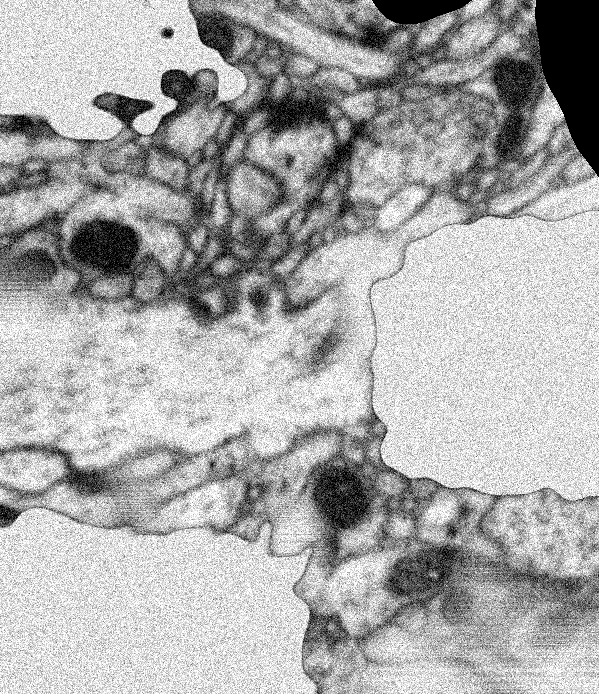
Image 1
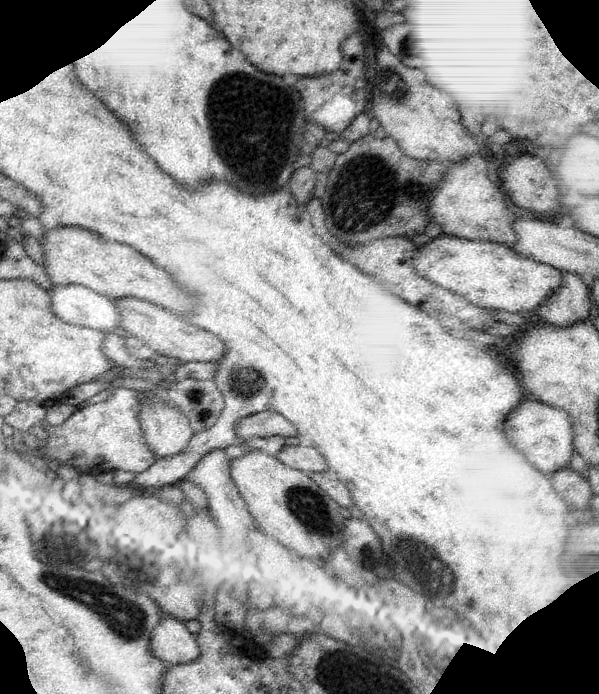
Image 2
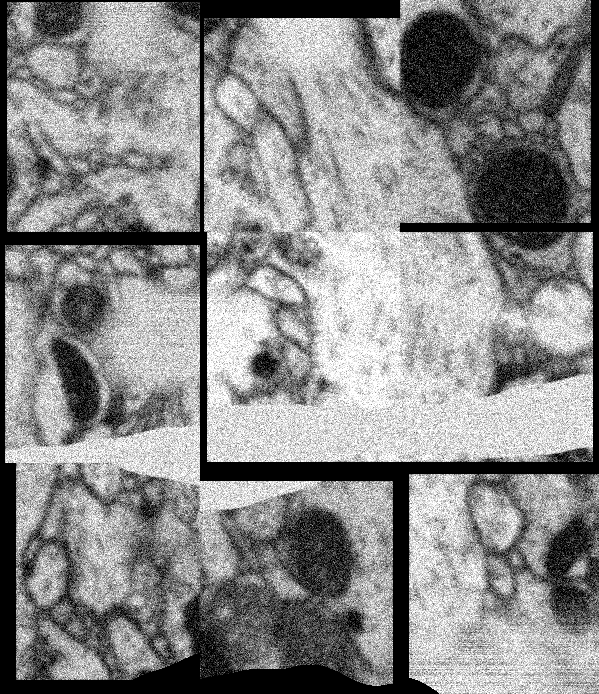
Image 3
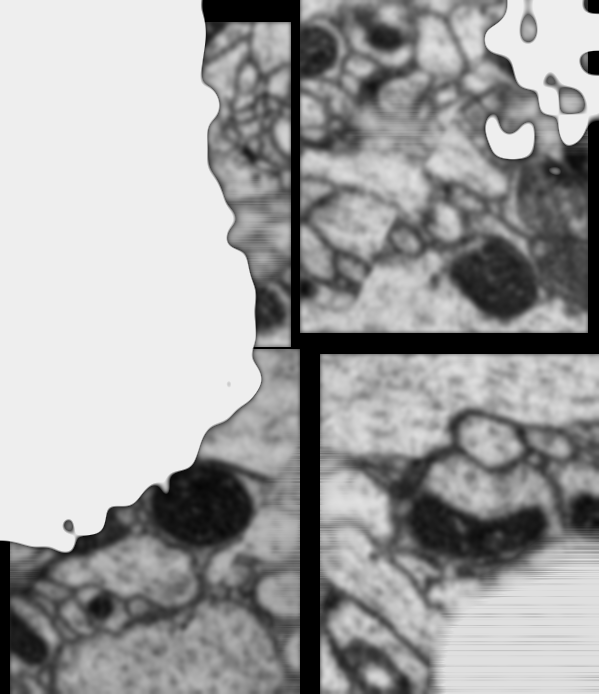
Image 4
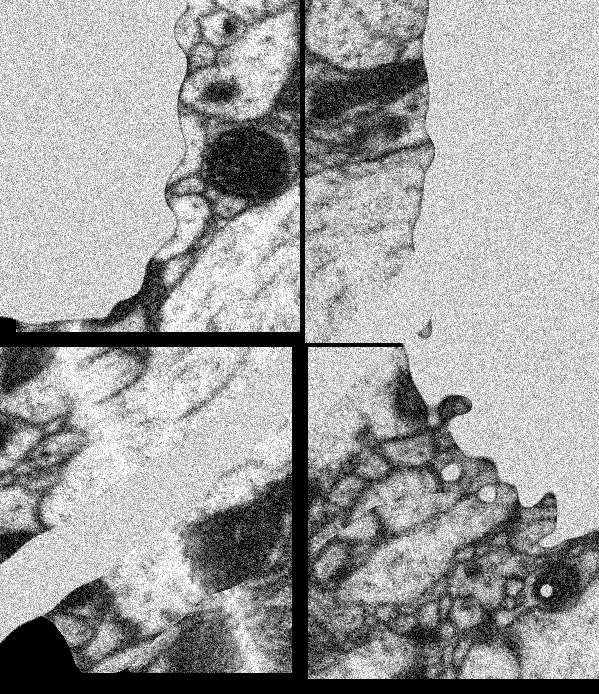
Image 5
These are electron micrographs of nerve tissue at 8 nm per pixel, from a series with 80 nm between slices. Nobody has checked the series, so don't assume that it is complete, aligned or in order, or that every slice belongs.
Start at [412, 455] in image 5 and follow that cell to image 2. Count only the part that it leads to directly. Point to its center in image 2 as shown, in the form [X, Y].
[267, 424]

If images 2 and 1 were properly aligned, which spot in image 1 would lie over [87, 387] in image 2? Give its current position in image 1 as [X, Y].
[351, 165]

